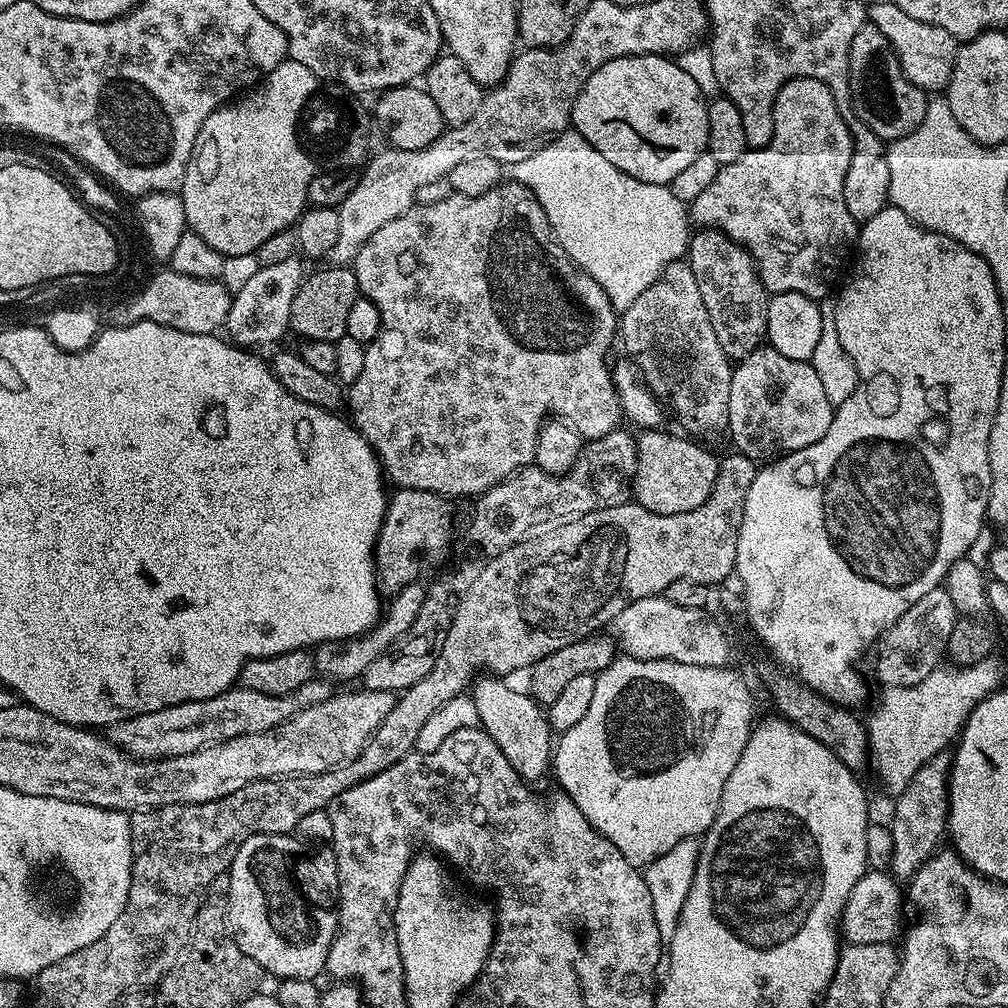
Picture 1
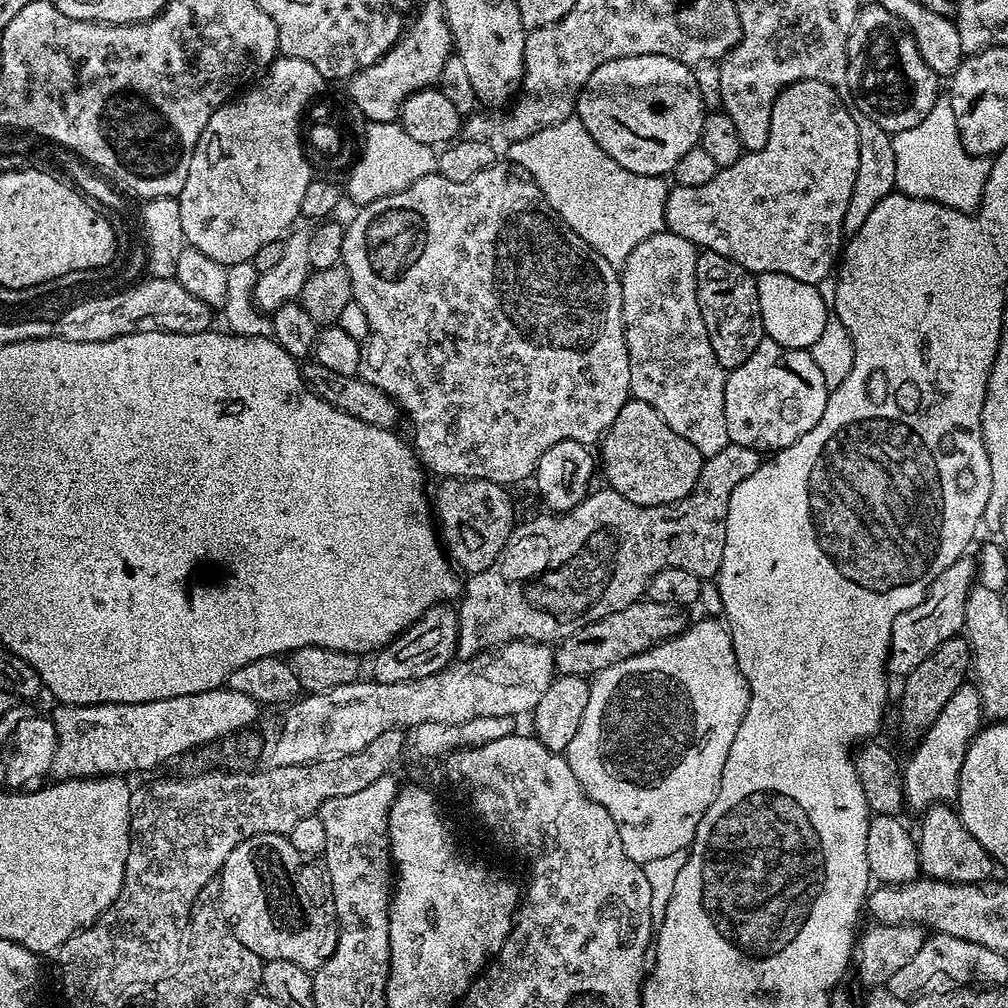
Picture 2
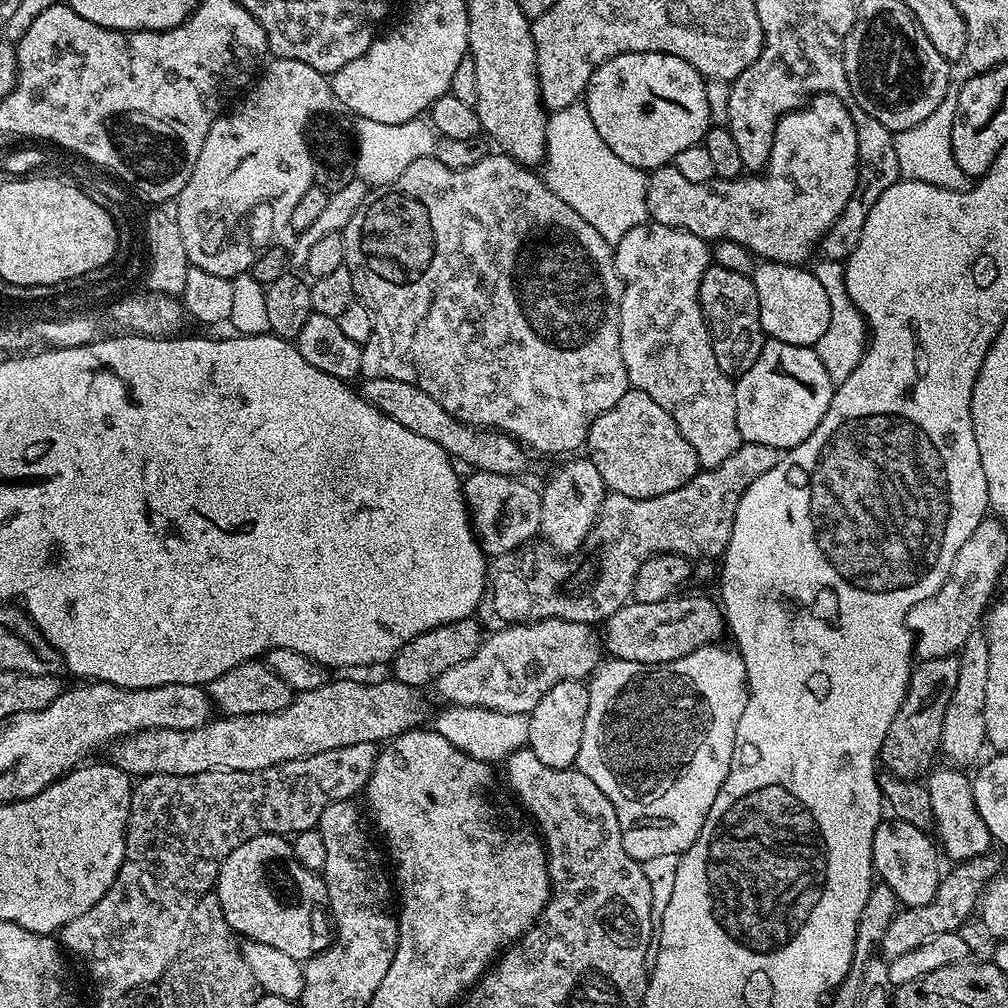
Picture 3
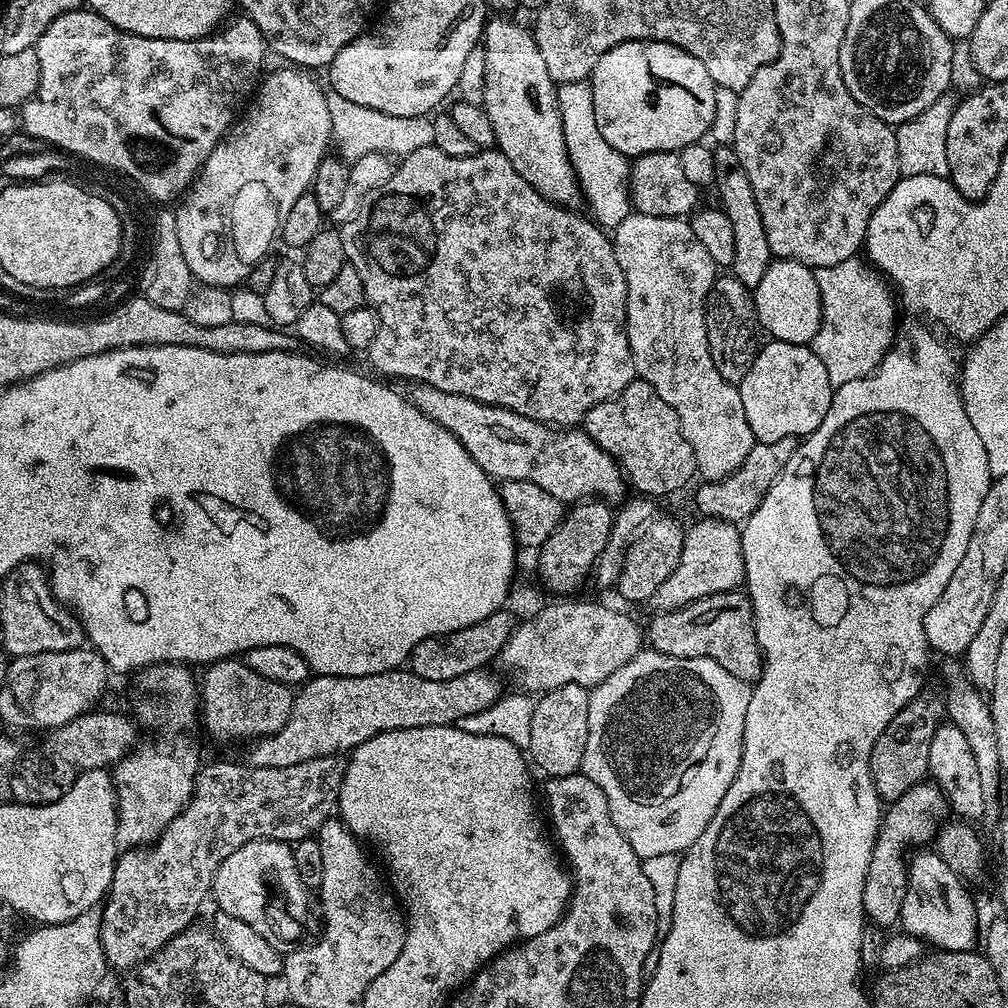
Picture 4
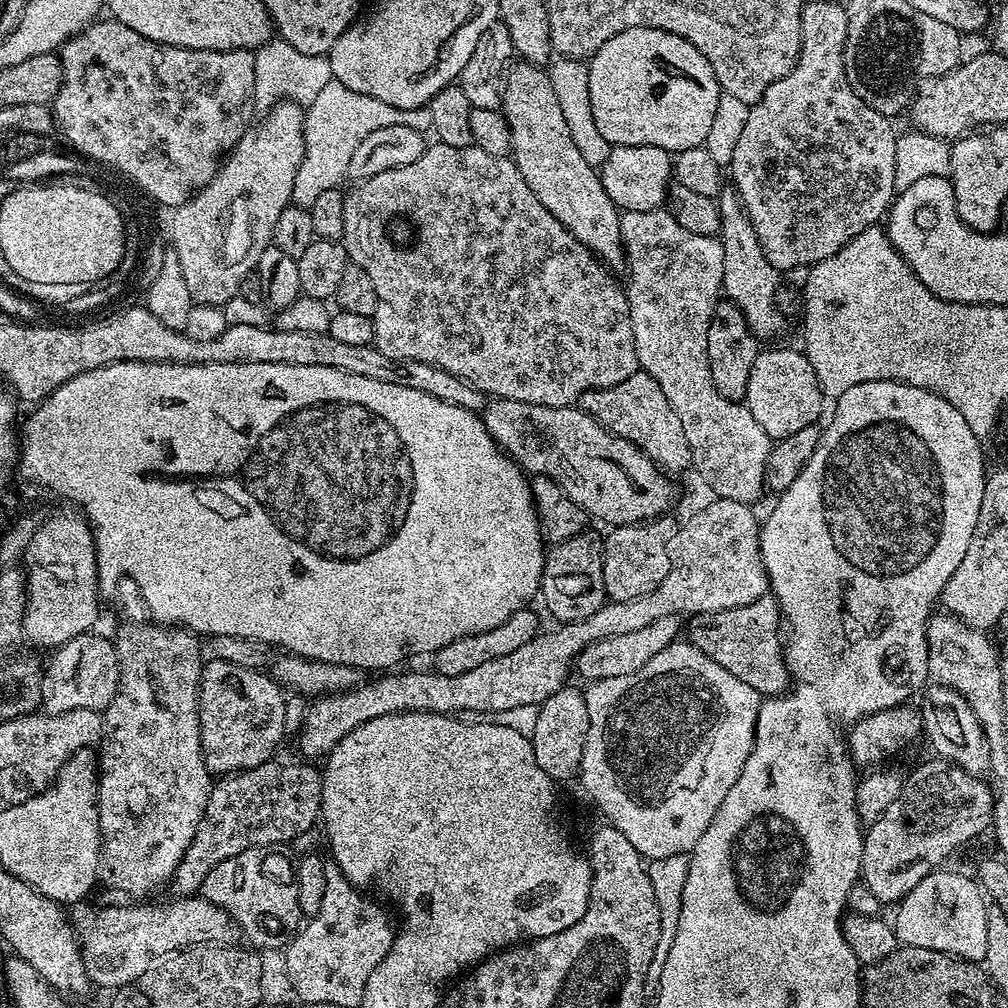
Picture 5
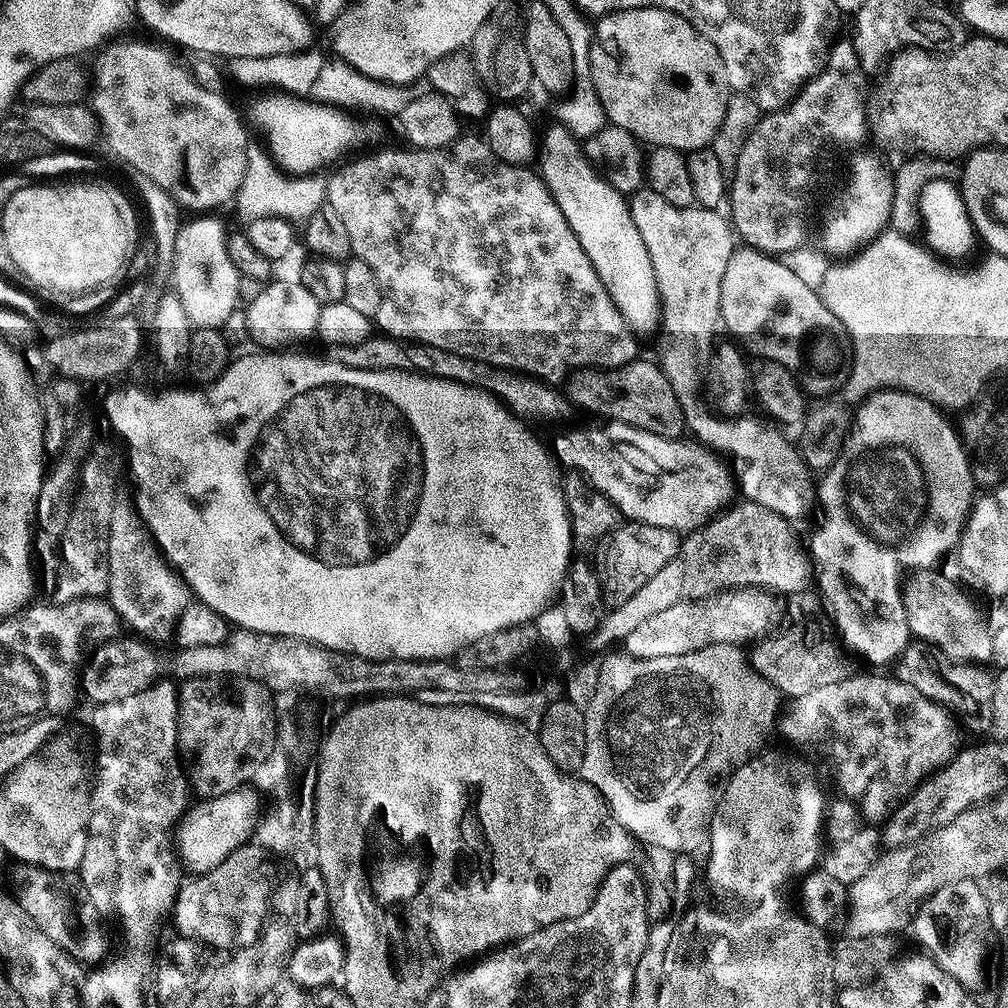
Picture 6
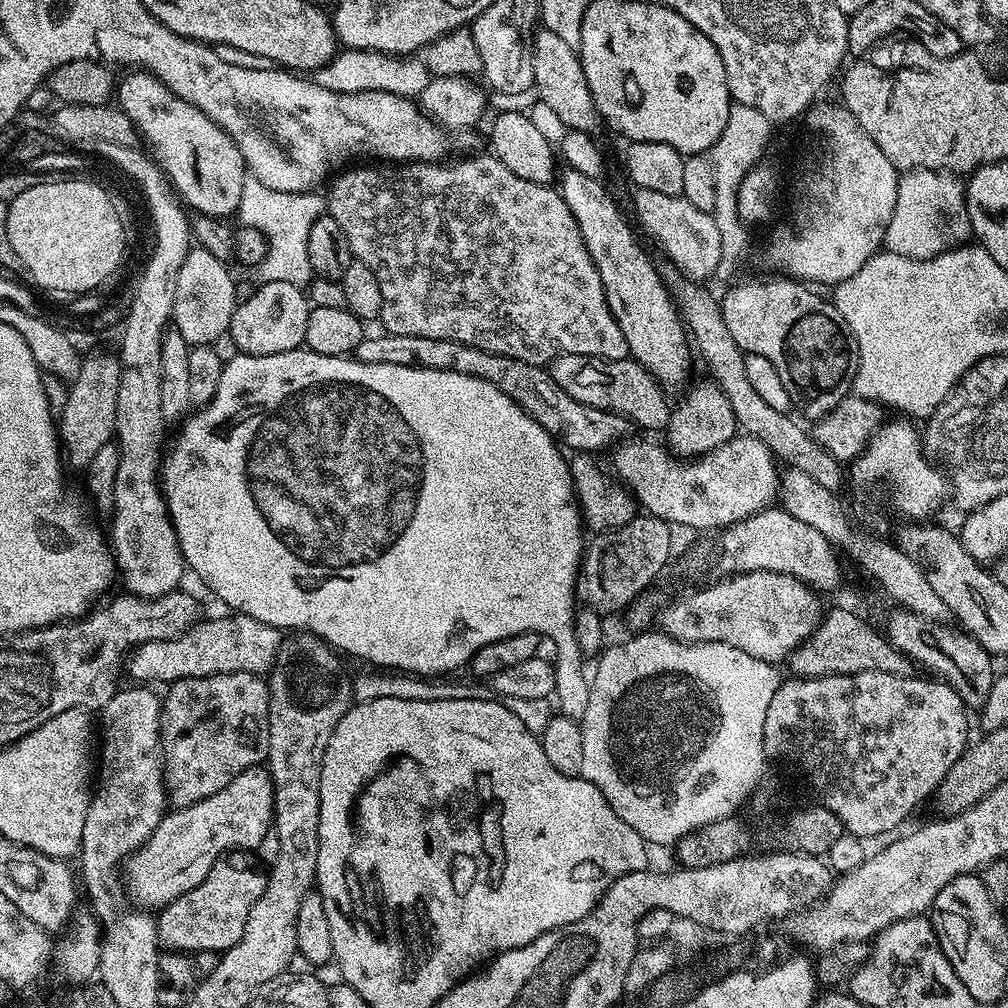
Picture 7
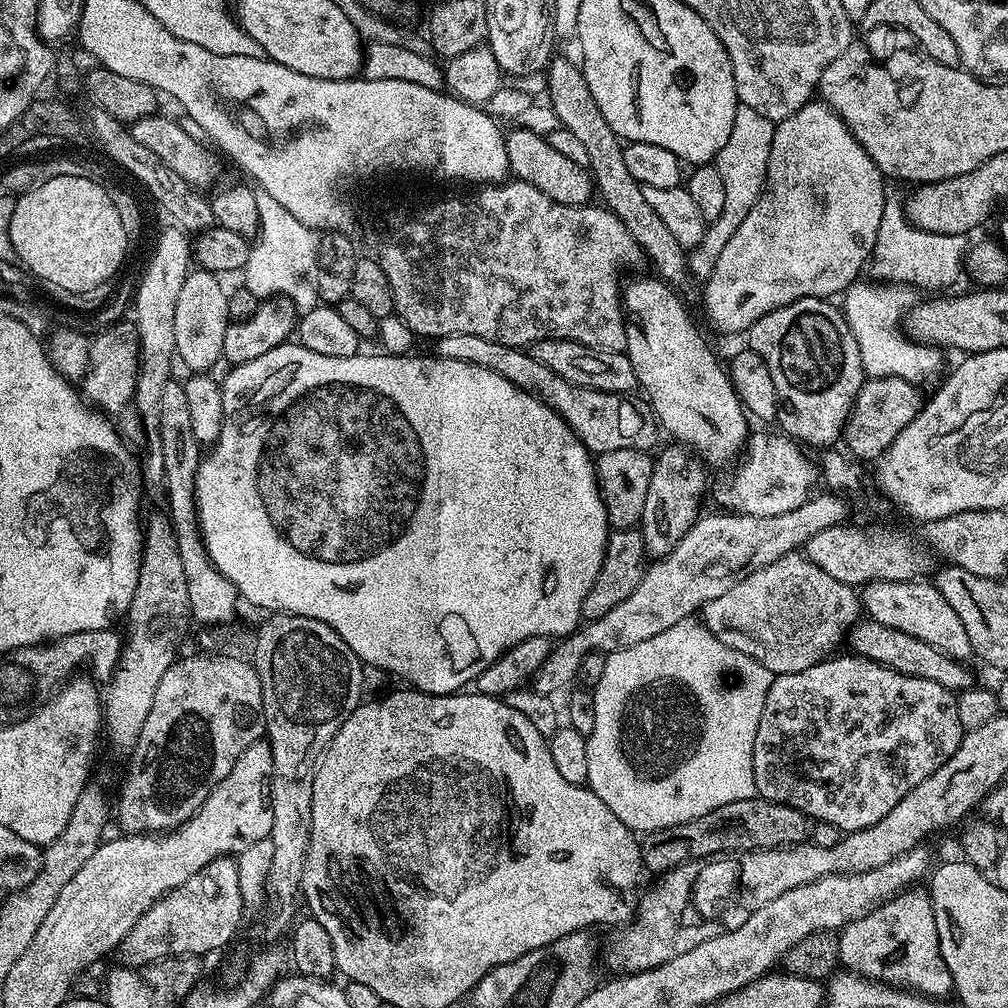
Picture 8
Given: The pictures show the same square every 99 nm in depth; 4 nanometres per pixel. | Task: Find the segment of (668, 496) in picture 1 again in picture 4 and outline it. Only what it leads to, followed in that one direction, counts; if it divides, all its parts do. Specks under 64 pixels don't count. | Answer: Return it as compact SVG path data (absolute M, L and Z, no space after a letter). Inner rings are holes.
M639 378L631 380L614 398L590 406L582 421L583 432L620 465L627 483L648 498L668 496L684 488L697 475L694 450L682 434L678 414L658 398L658 390Z

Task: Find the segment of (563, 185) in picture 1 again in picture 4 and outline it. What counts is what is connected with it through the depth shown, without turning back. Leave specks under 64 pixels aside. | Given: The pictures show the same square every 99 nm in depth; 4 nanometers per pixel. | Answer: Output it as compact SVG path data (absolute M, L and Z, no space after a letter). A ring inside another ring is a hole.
M588 80L570 82L557 87L556 97L562 114L562 134L566 138L566 150L576 171L583 203L588 203L587 211L591 219L605 230L614 230L627 218L628 205L628 164L629 157L622 155L598 130L594 122L594 94Z

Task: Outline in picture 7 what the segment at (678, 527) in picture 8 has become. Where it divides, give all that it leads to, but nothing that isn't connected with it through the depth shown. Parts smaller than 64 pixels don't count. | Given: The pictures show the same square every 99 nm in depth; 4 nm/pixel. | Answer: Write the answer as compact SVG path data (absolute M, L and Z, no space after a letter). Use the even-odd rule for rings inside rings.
M703 378L684 396L680 405L673 407L668 414L668 426L663 429L666 447L677 458L695 458L712 452L720 444L725 444L737 435L738 425L734 410L730 410L730 398L716 385L715 380Z

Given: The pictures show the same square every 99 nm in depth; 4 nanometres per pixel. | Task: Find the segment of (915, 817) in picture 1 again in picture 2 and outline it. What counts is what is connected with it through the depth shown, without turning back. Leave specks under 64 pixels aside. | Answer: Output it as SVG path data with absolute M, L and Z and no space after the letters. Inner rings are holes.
M966 682L950 694L950 702L942 706L942 714L933 722L932 727L919 737L920 745L912 752L912 757L903 765L904 778L904 802L909 809L911 807L917 814L923 814L932 805L952 802L957 799L960 790L960 771L962 762L966 762L966 750L970 750L972 740L979 734L982 727L982 709L980 707L980 689L975 683Z

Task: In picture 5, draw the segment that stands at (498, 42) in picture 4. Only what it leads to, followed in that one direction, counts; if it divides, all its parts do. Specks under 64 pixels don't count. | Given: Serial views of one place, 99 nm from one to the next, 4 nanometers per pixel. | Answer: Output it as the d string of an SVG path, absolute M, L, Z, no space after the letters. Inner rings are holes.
M516 62L509 67L502 89L502 111L510 126L510 159L518 166L522 178L526 178L526 186L538 194L538 202L542 202L582 246L591 250L601 264L612 270L619 264L621 267L626 260L620 229L621 209L616 208L613 193L602 186L599 171L582 158L582 150L578 150L566 126L562 106L558 106L554 86L550 86L547 71L541 65Z

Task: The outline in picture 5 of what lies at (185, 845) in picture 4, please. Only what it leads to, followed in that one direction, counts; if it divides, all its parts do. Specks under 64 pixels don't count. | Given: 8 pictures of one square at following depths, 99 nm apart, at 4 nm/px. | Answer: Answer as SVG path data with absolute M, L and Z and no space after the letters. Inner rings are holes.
M276 762L259 764L253 768L245 768L243 772L234 772L224 774L219 777L212 785L212 792L208 796L206 802L206 810L202 814L202 822L198 822L198 830L194 834L194 838L190 842L190 846L186 850L186 854L182 858L182 862L178 862L176 872L170 881L170 888L173 888L177 897L195 897L197 893L203 889L206 882L206 874L210 874L210 870L214 870L214 866L218 866L218 862L226 862L226 858L234 858L234 854L242 854L242 850L247 848L266 848L269 846L284 846L284 843L294 842L304 832L309 832L313 829L312 823L317 823L320 820L320 795L322 794L322 772L319 767L316 768L315 763L300 762L304 764L284 764L279 768Z

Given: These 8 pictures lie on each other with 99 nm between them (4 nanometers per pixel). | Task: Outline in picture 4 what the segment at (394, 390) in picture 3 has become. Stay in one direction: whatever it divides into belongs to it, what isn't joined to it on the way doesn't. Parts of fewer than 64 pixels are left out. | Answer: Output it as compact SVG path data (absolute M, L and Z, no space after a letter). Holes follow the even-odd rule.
M418 382L409 388L412 389L406 392L408 403L454 434L470 458L474 458L474 462L478 462L478 466L482 466L493 481L529 480L534 482L534 486L542 486L546 494L558 498L565 506L589 498L605 502L625 499L626 477L620 465L579 427L561 430L522 414L514 414L512 410L443 392L429 384Z

